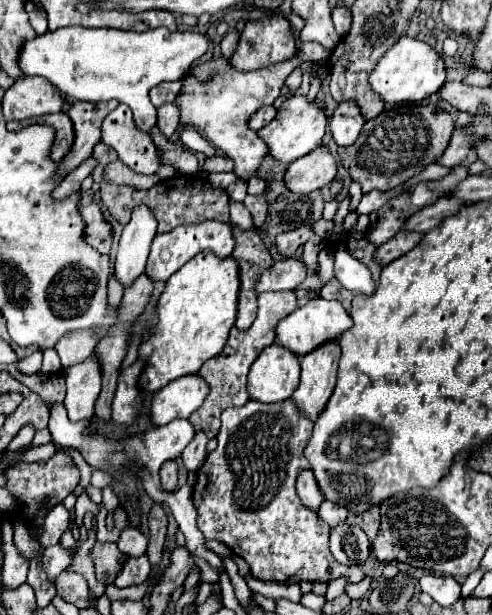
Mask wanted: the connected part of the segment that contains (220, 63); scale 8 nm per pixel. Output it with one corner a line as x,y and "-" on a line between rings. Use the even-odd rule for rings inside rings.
304,42
292,60
272,64
254,72
234,70
224,56
194,66
182,80
182,90
176,98
176,106
180,110
180,126
194,128
210,144
220,148
226,156
234,158
236,176
246,180
254,178
258,174
260,164
268,156
268,144
248,128
248,120
262,106
274,104
288,74
300,64
298,58
312,58
312,64
320,62
324,60
324,46
320,46
318,42

